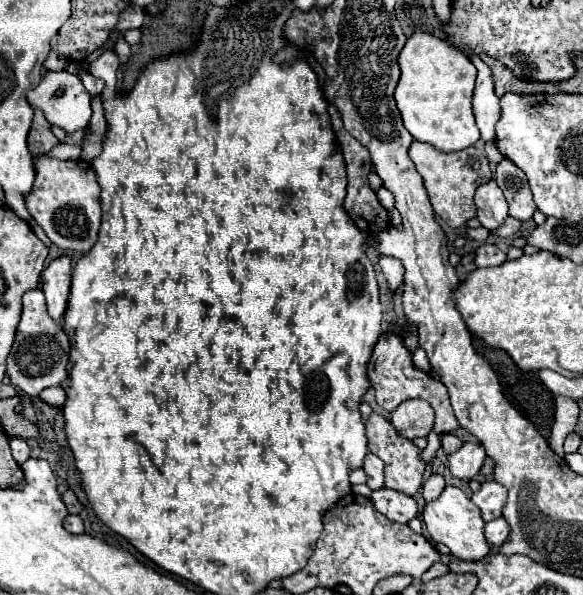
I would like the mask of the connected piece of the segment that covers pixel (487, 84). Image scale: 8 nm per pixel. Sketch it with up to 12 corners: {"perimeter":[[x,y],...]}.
{"perimeter":[[478,56],[473,112],[482,140],[496,138],[499,97],[490,68]]}

